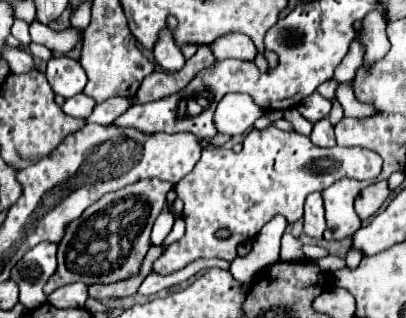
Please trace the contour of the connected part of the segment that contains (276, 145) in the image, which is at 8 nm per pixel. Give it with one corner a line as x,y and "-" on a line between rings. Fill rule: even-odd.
277,127
265,131
251,129
243,141
241,153
223,147
203,149
195,169
175,185
179,199
185,201
185,235
165,249
165,253
153,263
153,271
159,275
171,275
199,257
233,261
237,257
237,245
251,241
275,215
285,217
287,225
299,221
309,193
323,191
343,177
375,179
379,173
381,157
371,149
339,145
321,149
313,145
309,137
295,131
281,131
-
221,227
233,233
225,241
217,241
215,237
215,231

